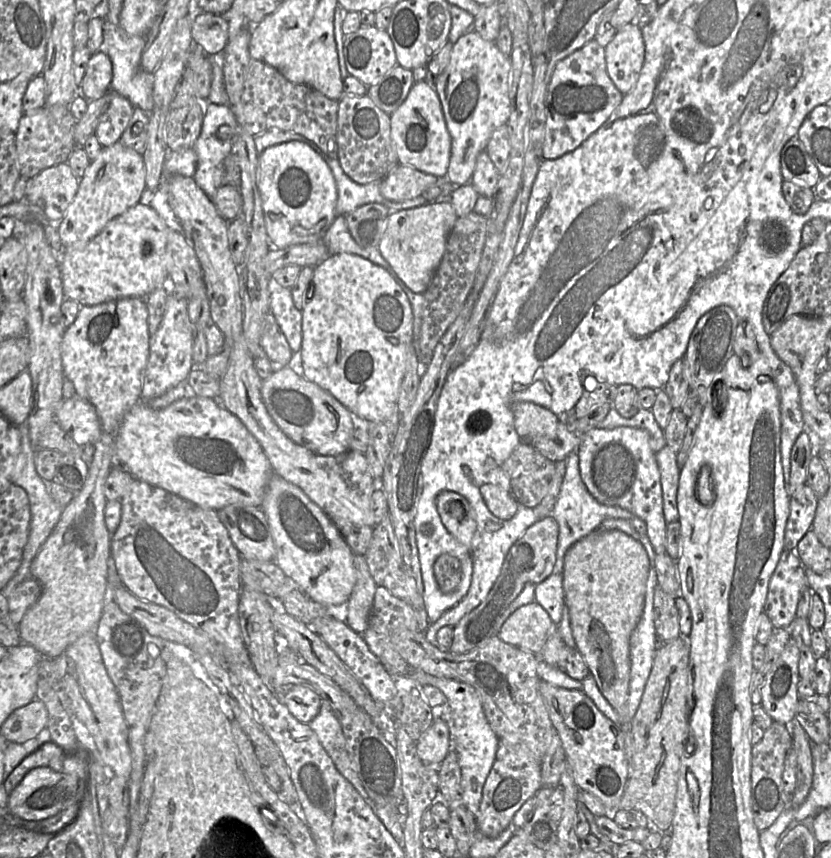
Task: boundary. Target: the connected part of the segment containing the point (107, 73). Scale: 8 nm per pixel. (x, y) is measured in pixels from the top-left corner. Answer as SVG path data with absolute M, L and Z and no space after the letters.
M99 50L88 61L79 90L86 100L98 99L110 90L111 80L112 62L104 51Z

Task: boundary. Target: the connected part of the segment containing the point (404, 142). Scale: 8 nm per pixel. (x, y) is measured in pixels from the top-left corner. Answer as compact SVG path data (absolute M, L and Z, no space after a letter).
M426 80L415 82L402 105L390 115L391 139L399 164L412 166L440 179L447 179L451 157L451 136L440 98Z

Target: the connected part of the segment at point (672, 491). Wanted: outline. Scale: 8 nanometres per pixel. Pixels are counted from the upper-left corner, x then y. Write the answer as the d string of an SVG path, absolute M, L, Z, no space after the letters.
M666 445L656 453L656 461L661 478L663 512L668 524L679 520L677 494L680 468L677 465L677 453Z

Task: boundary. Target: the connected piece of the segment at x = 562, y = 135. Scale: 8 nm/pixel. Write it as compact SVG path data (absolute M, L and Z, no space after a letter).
M595 39L559 61L546 94L543 159L557 159L577 149L609 119L623 97L607 73L605 48Z

